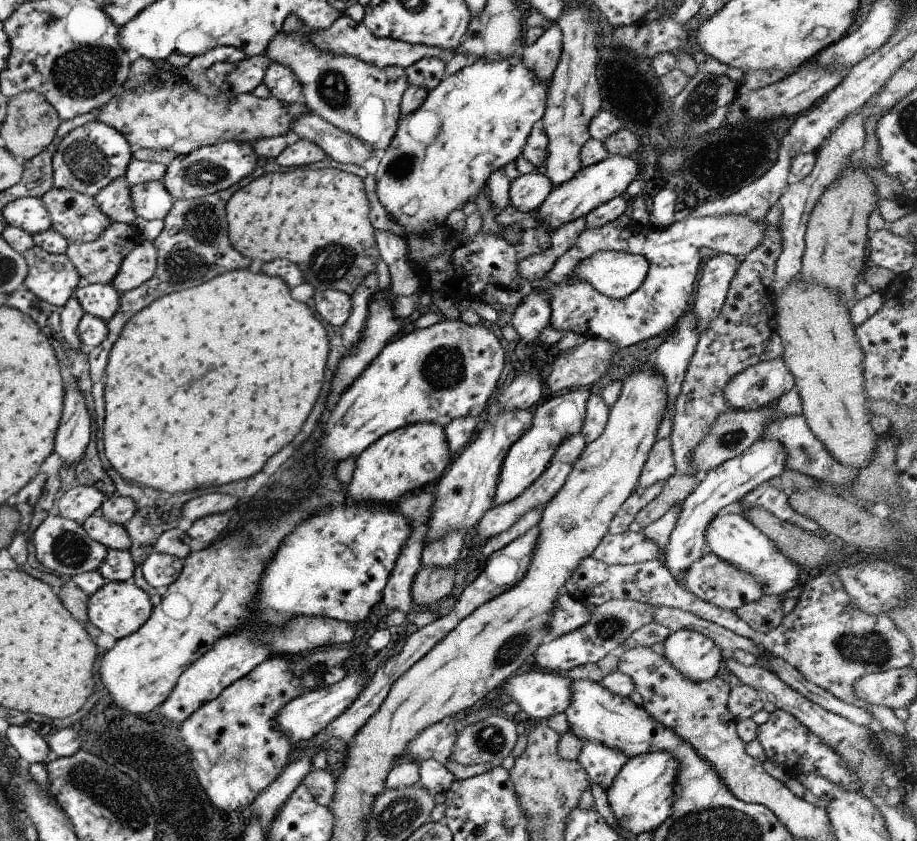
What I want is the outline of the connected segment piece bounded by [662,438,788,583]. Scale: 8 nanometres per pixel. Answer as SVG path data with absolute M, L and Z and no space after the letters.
M761 438L735 458L721 462L717 468L707 470L707 473L701 476L701 480L693 492L680 503L681 512L679 512L677 522L675 522L675 526L669 534L667 546L665 546L662 564L669 570L675 583L679 583L681 572L685 572L691 562L701 558L701 548L705 546L705 526L715 518L715 514L724 507L735 504L743 494L755 489L762 482L767 482L775 476L781 476L787 470L783 446L775 440Z

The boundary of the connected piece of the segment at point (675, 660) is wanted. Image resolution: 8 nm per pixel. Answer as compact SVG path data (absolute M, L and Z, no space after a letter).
M677 630L663 642L663 658L691 682L710 680L722 670L724 656L711 638L693 630Z

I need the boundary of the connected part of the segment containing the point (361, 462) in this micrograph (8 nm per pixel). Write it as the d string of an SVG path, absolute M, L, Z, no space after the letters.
M419 422L397 428L367 446L355 460L346 495L354 502L385 502L394 505L395 498L422 488L430 488L445 472L450 458L445 428L431 422Z

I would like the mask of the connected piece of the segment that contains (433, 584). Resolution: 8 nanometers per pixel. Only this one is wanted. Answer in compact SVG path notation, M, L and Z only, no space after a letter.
M420 566L412 578L411 600L421 610L432 606L449 594L453 588L454 566L435 568L435 566Z

